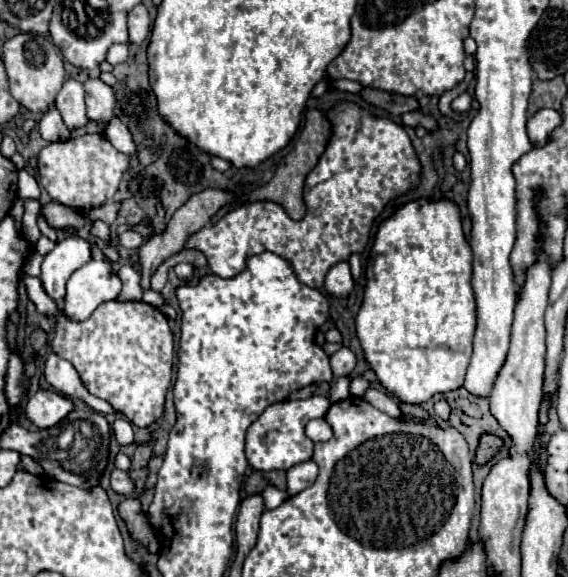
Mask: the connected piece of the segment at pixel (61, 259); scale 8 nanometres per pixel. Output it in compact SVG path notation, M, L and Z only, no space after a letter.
M67 237L49 251L41 263L41 281L55 301L65 297L67 279L91 259L91 243L81 237Z

